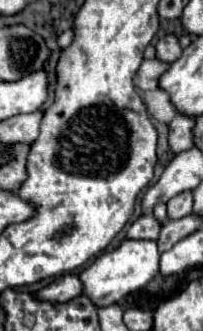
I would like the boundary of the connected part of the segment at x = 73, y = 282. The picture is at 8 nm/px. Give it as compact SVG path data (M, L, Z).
M61 275L57 277L53 283L49 283L47 287L39 289L37 293L33 293L33 299L45 299L45 301L53 301L53 303L65 303L69 299L75 299L77 295L81 295L83 285L79 281L77 275Z

